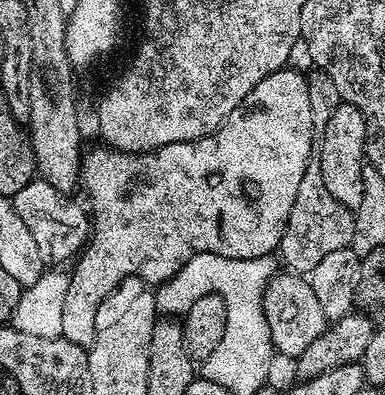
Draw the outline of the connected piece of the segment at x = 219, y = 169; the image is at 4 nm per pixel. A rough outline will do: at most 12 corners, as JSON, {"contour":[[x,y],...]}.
{"contour":[[307,78],[213,135],[82,155],[62,336],[124,279],[272,255],[312,149]]}

